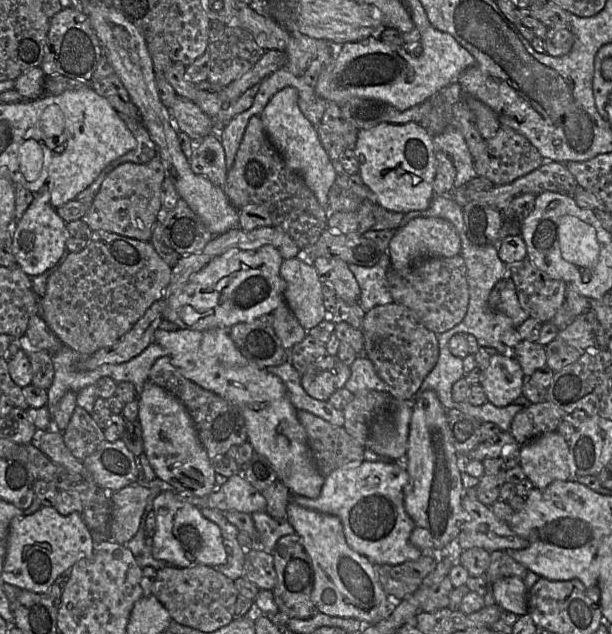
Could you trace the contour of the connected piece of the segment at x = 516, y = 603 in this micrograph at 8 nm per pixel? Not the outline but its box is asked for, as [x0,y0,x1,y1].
[490,576,528,616]

